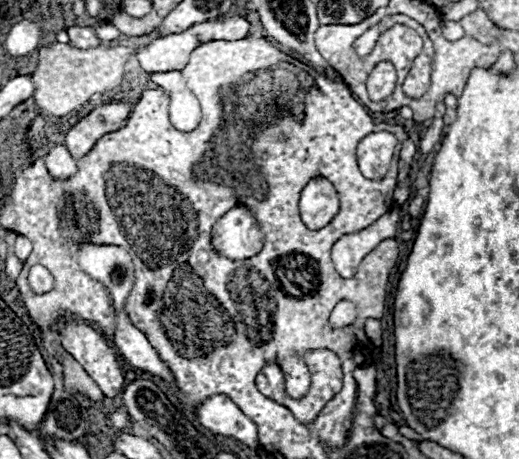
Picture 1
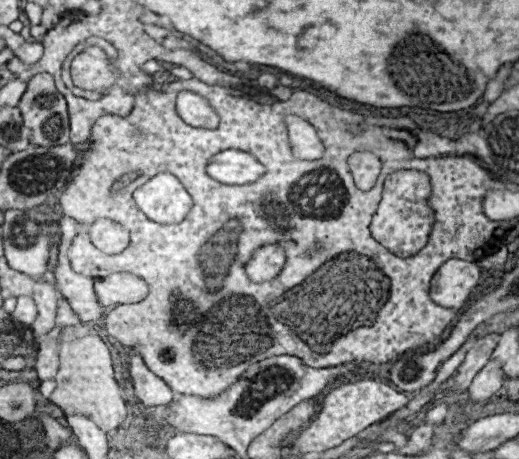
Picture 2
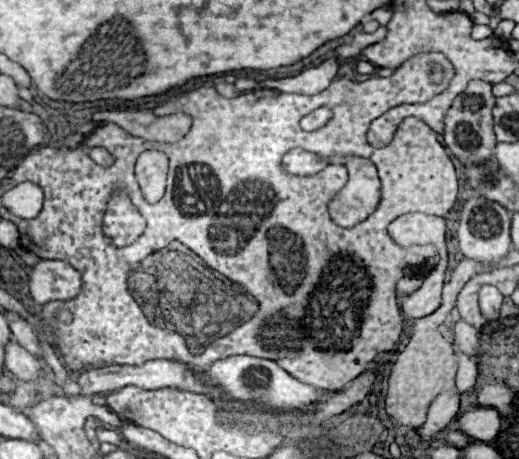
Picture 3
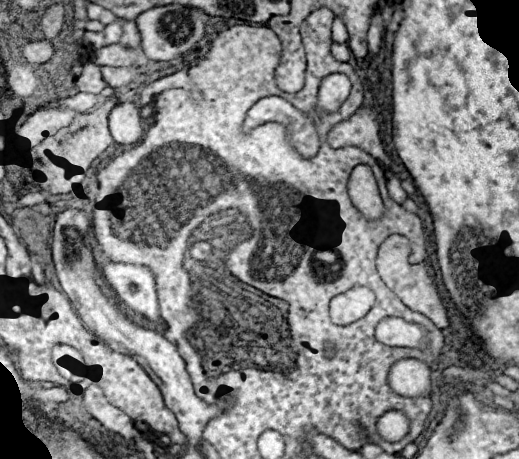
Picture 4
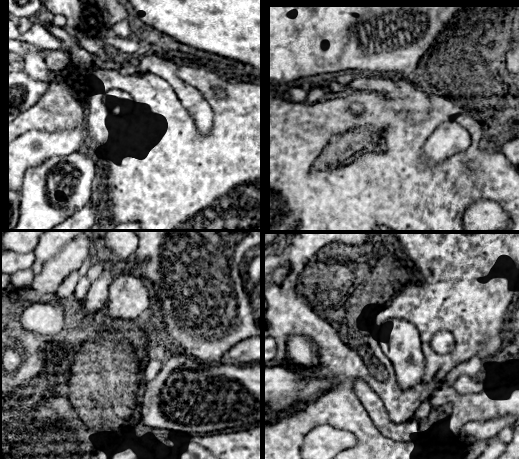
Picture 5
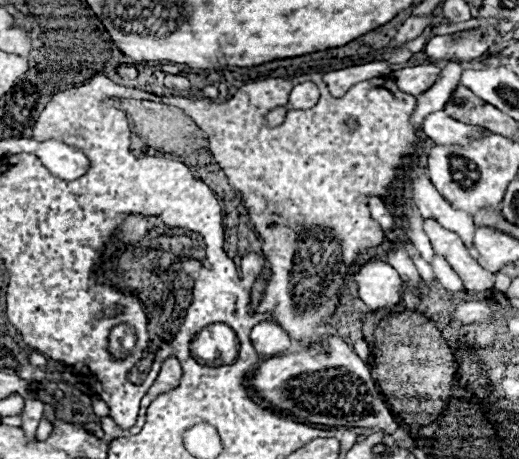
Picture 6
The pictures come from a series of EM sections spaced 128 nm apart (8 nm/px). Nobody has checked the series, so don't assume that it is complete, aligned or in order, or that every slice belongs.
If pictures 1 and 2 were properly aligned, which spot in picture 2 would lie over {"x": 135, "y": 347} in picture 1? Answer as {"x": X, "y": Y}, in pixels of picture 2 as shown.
{"x": 357, "y": 370}

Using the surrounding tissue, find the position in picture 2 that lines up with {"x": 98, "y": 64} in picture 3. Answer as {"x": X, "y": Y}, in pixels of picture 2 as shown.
{"x": 420, "y": 64}

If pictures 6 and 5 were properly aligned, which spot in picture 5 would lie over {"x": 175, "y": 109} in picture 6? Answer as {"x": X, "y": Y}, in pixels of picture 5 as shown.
{"x": 353, "y": 116}

